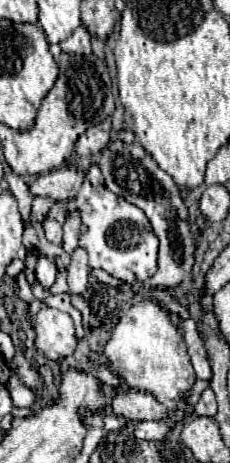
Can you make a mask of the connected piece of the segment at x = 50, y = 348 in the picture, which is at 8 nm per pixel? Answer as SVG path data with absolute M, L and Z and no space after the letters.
M44 306L34 318L36 340L34 346L50 360L62 360L72 356L78 344L74 322L70 314Z

